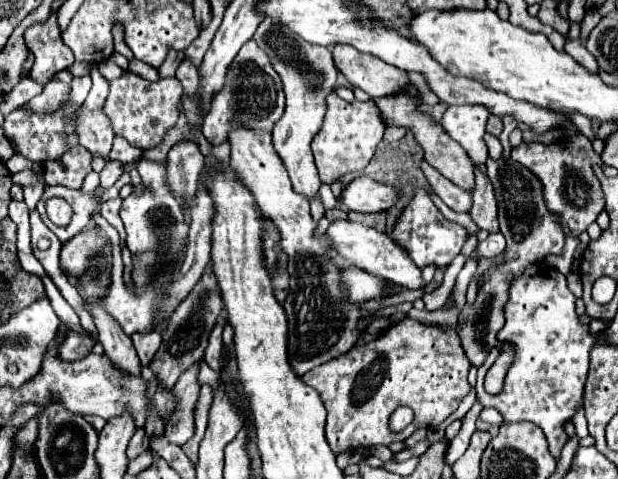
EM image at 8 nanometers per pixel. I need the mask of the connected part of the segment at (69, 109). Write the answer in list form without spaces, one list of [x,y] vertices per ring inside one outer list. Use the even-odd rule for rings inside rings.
[[[90,75],[74,77],[74,79],[72,79],[70,101],[68,101],[68,105],[64,107],[64,117],[66,117],[68,121],[70,121],[70,119],[76,115],[76,111],[82,107],[84,99],[86,99],[86,95],[88,95],[88,91],[90,91],[90,87],[92,87],[92,79],[90,79]]]

